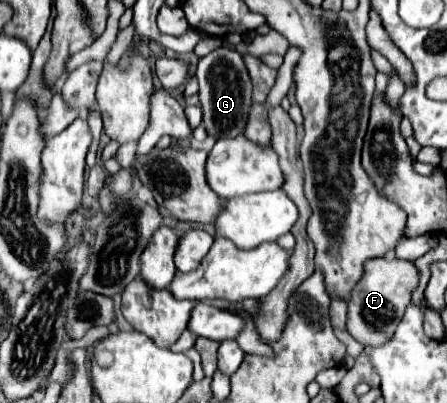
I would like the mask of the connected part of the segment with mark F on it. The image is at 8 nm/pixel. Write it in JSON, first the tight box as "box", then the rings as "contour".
{"box":[347,260,419,346],"contour":[[[367,260],[363,266],[361,280],[347,298],[347,332],[363,346],[377,346],[379,342],[391,338],[405,314],[405,308],[409,306],[409,296],[415,288],[417,278],[419,276],[415,274],[413,262],[409,260]]]}

